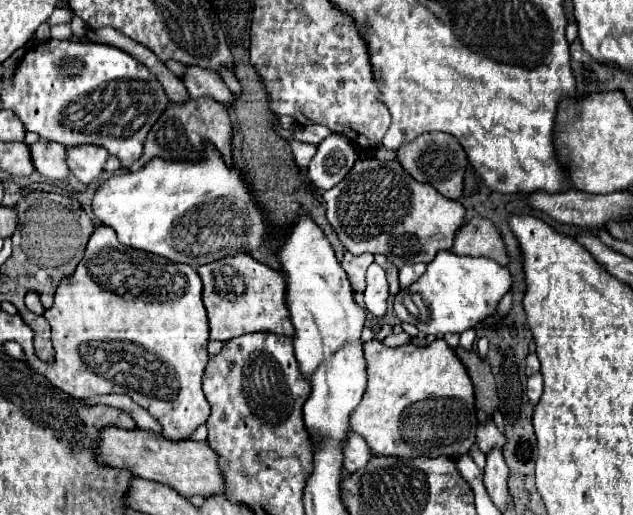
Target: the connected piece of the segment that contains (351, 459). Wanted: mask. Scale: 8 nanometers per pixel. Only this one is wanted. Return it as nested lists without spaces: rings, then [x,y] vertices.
[[[348,433],[348,445],[344,447],[344,469],[348,473],[356,473],[358,469],[366,467],[372,457],[374,457],[374,451],[368,447],[368,443],[364,441],[364,437],[360,437],[358,433]]]

